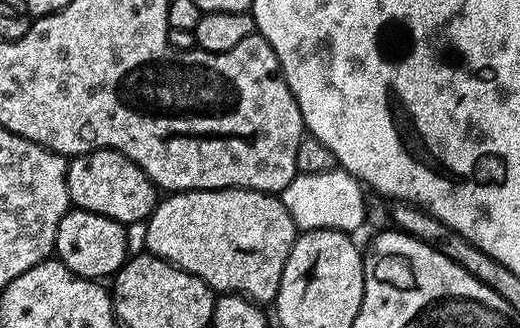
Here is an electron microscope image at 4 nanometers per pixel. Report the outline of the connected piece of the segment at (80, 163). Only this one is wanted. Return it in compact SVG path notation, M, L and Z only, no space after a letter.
M94 150L91 154L75 155L68 162L64 186L68 190L68 201L75 209L89 210L125 224L143 223L154 212L158 201L158 187L138 164L117 150Z

